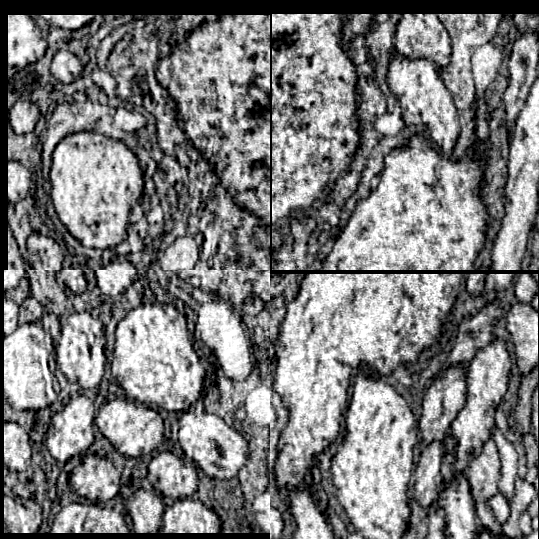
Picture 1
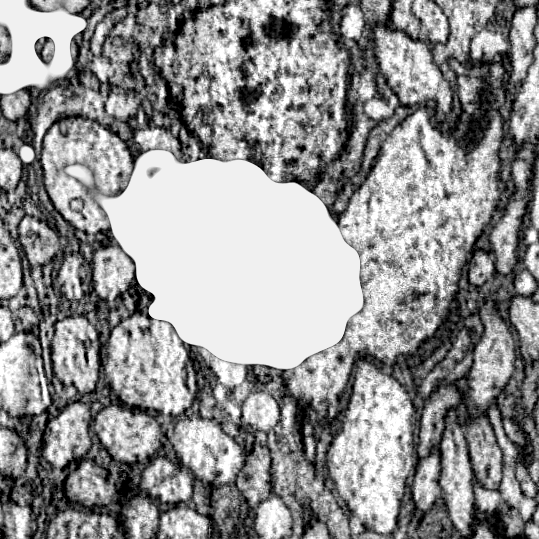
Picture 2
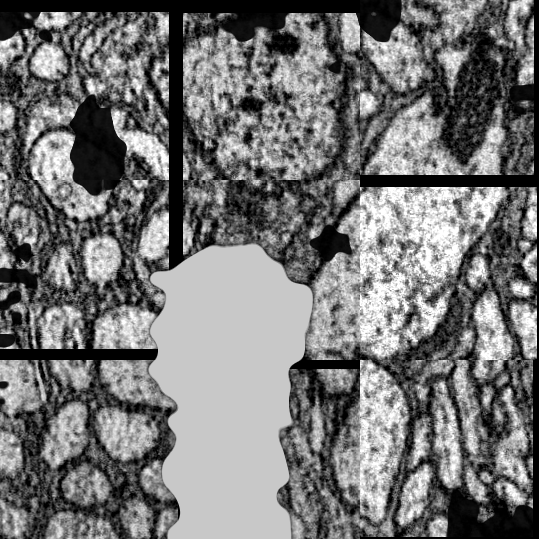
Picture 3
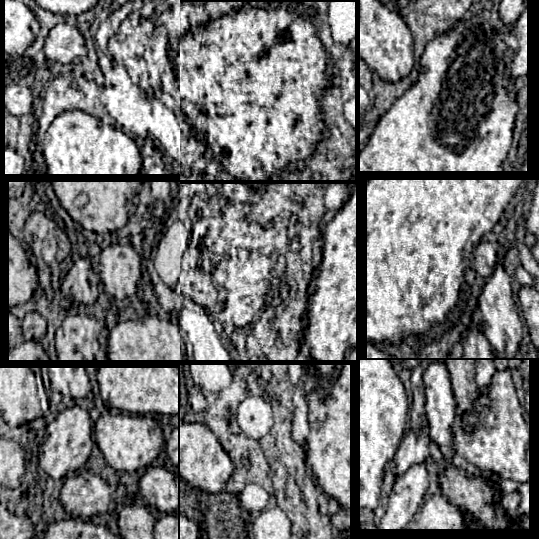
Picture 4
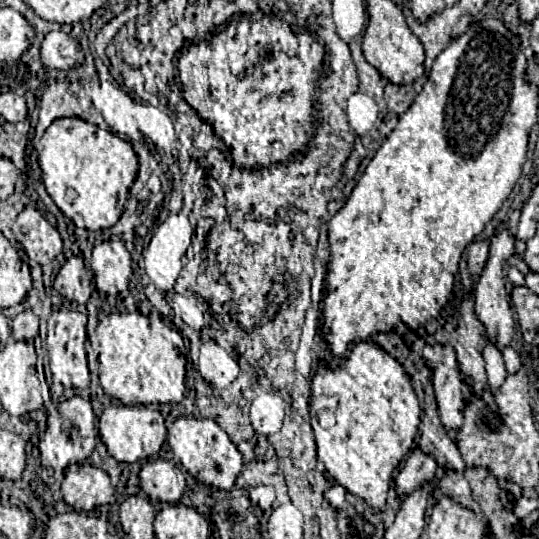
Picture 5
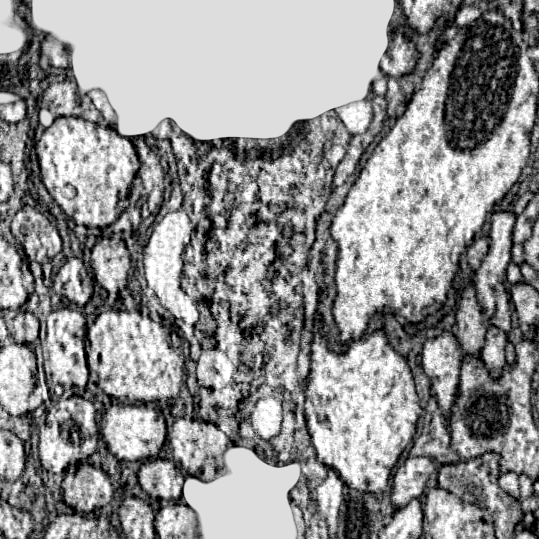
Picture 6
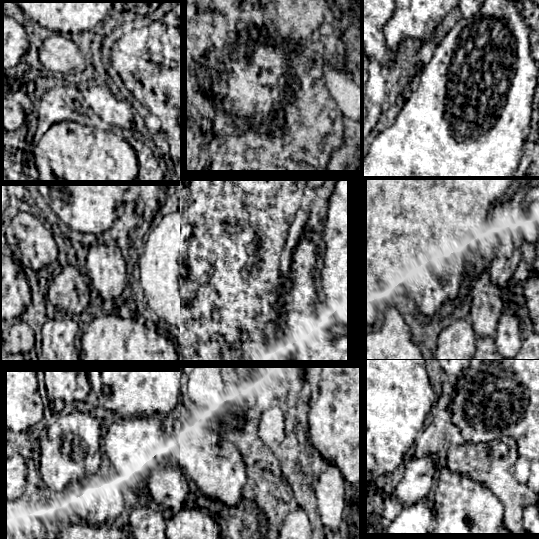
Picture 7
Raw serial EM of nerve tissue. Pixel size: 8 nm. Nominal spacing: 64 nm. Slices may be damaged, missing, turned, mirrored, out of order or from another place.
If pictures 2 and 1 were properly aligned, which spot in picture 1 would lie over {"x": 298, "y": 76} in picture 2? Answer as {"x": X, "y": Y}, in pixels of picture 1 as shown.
{"x": 300, "y": 89}

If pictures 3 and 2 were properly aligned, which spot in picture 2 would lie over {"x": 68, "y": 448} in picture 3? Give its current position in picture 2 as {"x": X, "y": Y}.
{"x": 71, "y": 448}

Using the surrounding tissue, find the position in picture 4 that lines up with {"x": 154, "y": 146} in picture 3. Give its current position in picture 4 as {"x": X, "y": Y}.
{"x": 169, "y": 128}

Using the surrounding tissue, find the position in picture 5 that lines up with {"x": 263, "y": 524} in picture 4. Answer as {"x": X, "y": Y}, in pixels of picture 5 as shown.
{"x": 273, "y": 519}

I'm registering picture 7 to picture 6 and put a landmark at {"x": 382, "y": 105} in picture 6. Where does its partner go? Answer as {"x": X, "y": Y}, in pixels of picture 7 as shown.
{"x": 380, "y": 103}

